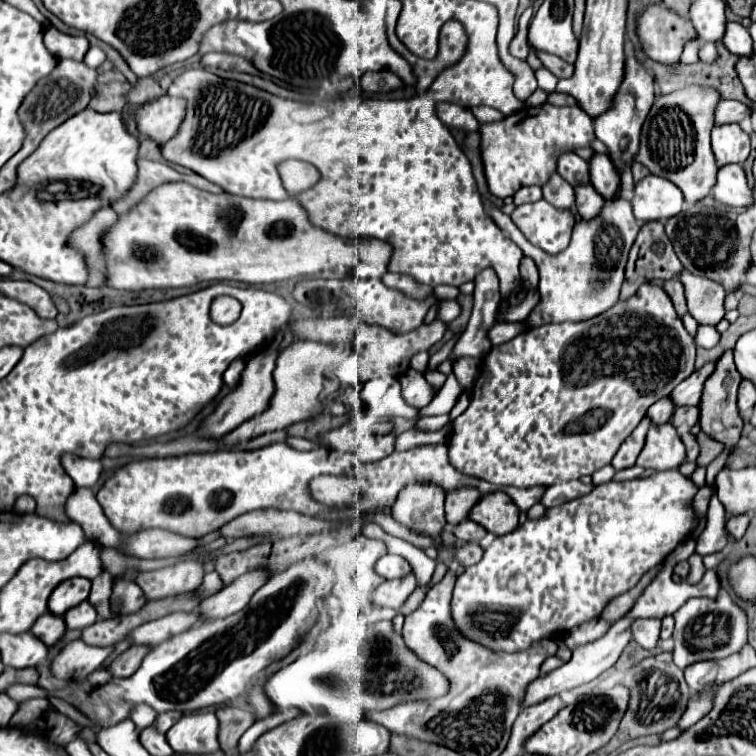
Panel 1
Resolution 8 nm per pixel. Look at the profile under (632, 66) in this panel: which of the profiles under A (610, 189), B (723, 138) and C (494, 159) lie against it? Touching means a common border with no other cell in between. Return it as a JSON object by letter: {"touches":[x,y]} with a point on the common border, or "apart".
{"A":{"touches":[613,163]},"B":"apart","C":{"touches":[593,128]}}

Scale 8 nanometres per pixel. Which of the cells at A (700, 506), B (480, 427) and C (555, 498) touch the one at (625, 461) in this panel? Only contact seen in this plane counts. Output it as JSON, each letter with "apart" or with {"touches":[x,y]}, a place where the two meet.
{"A":"apart","B":{"touches":[626,438]},"C":"apart"}

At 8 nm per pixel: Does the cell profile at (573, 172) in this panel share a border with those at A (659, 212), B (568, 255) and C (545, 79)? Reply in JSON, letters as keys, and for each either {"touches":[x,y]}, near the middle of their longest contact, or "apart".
{"A":"apart","B":"apart","C":"apart"}

